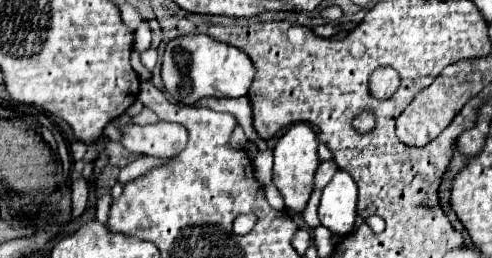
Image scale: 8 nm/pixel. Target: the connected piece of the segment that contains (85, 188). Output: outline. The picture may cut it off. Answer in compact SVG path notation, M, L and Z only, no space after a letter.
M81 177L73 180L71 183L71 215L72 217L80 217L85 211L87 205L87 193L89 193L89 185L85 178Z

